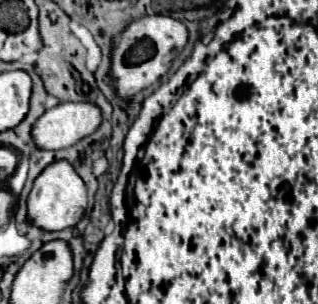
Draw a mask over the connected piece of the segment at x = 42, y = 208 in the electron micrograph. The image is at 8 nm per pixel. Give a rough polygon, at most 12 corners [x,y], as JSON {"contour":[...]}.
{"contour":[[51,163],[27,197],[29,223],[75,227],[87,189],[73,165]]}

